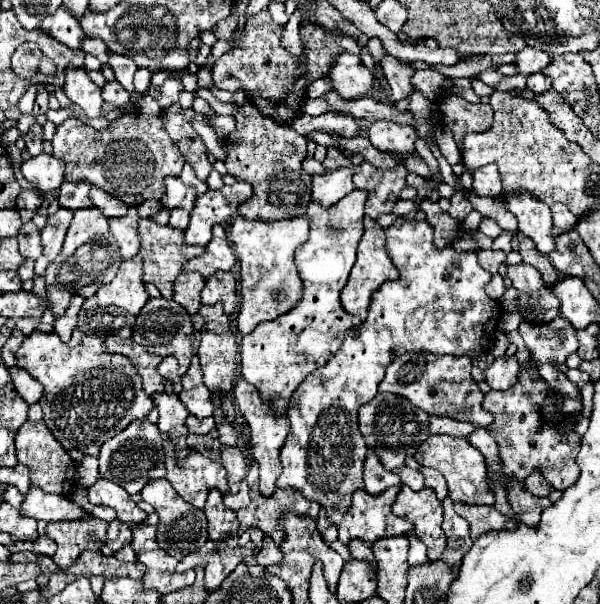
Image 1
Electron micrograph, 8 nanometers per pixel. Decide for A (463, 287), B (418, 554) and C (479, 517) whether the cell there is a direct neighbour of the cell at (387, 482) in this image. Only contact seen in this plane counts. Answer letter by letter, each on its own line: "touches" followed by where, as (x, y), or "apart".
A: touches (362, 469)
B: apart
C: apart

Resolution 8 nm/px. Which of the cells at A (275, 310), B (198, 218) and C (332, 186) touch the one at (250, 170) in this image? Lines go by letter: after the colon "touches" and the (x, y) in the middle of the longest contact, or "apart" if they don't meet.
A: touches (269, 221)
B: touches (246, 199)
C: touches (311, 187)

